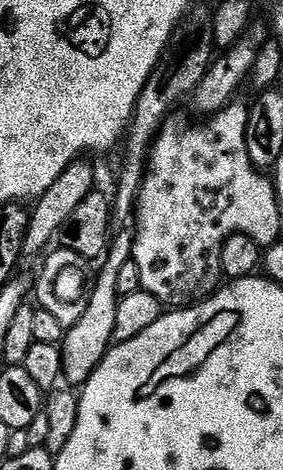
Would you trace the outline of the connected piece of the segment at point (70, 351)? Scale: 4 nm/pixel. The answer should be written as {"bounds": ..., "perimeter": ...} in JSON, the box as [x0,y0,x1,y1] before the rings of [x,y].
{"bounds":[60,230,134,387],"perimeter":[[[119,230],[112,236],[108,251],[100,264],[101,269],[96,272],[90,297],[87,299],[85,313],[76,325],[64,332],[60,346],[64,380],[73,387],[82,386],[95,371],[97,365],[103,360],[112,344],[113,328],[117,319],[117,305],[120,296],[117,293],[118,274],[125,263],[134,254],[134,232]]]}

